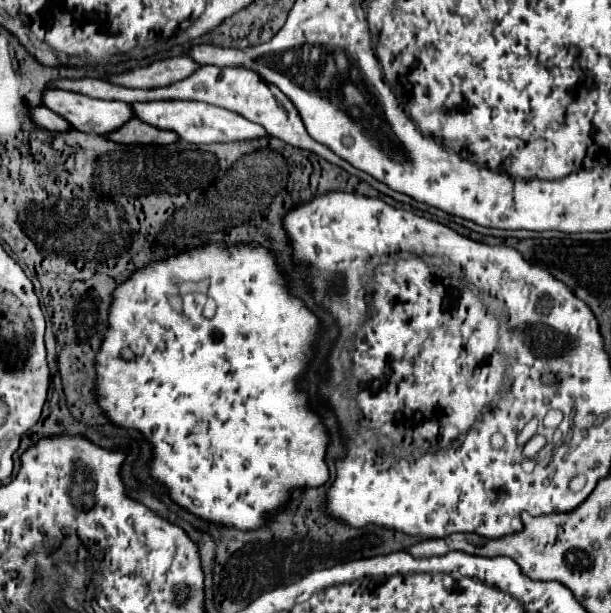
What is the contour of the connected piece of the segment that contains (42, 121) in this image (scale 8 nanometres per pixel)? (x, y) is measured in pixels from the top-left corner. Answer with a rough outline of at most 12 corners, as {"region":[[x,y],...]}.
{"region":[[46,106],[30,108],[28,116],[46,130],[70,130],[70,124]]}

